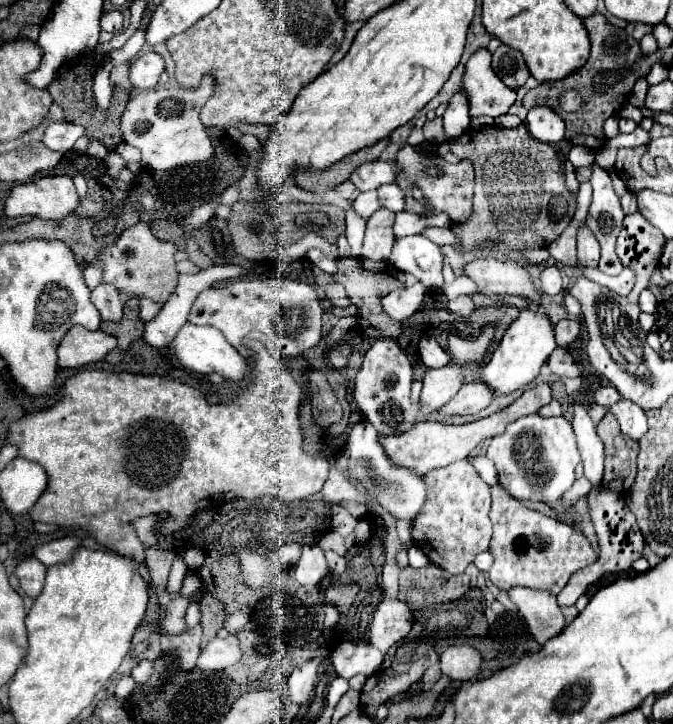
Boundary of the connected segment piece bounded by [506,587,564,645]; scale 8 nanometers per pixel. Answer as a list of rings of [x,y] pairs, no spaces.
[[[510,587],[510,591],[506,593],[510,601],[518,607],[520,615],[526,619],[530,633],[540,645],[562,631],[564,615],[554,593],[530,587]]]

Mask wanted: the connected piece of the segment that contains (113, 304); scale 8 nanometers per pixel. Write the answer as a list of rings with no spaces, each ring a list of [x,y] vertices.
[[[108,283],[98,285],[92,291],[90,299],[96,305],[96,309],[100,311],[104,321],[120,321],[122,319],[124,303],[112,285],[108,285]]]

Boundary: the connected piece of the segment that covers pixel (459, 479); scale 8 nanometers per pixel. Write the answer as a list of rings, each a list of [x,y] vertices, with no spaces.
[[[466,459],[448,465],[448,467],[430,471],[424,475],[428,485],[428,497],[424,503],[424,511],[416,517],[412,537],[414,543],[428,555],[428,559],[458,575],[474,561],[474,557],[488,549],[492,537],[490,523],[490,485],[482,481],[482,477]]]

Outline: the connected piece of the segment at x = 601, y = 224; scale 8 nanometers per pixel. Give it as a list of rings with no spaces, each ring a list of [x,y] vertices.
[[[594,165],[590,183],[594,187],[594,195],[586,217],[586,227],[594,233],[594,237],[600,243],[598,269],[608,275],[618,275],[623,269],[618,255],[614,253],[614,243],[624,219],[620,199],[614,195],[610,187],[610,175],[598,165]]]

